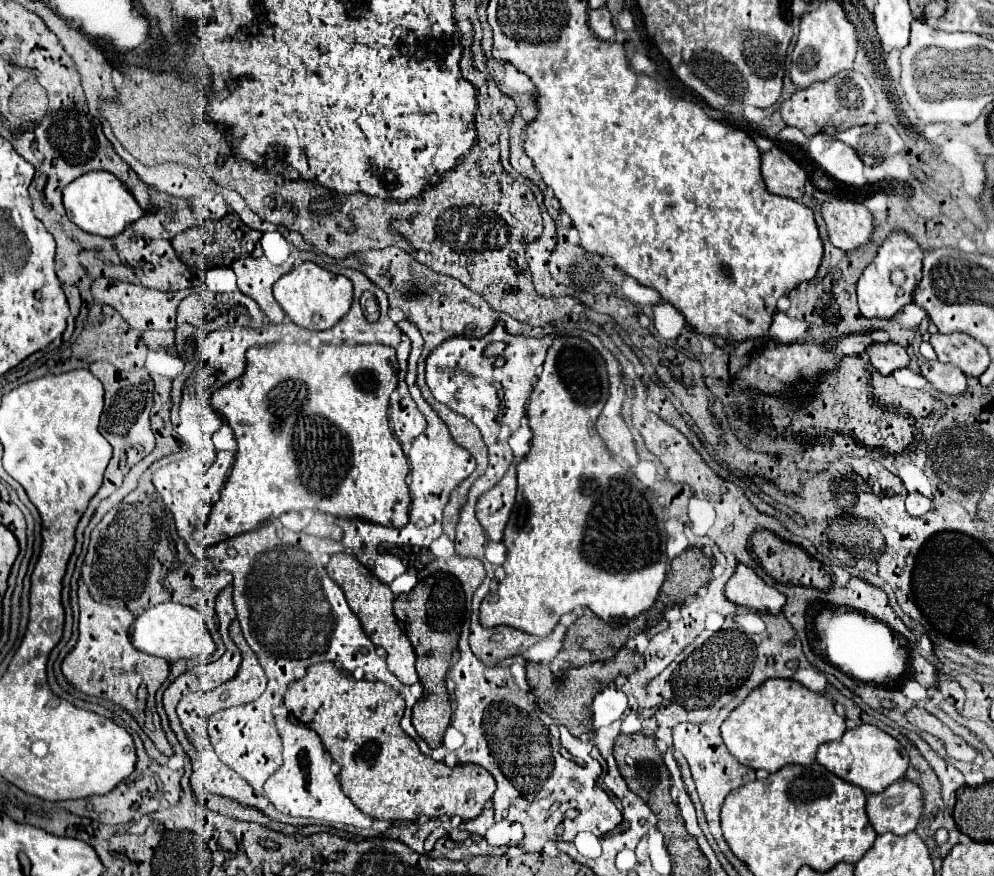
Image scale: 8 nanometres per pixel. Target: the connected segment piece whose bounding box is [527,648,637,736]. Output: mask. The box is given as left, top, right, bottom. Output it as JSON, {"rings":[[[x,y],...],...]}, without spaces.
{"rings":[[[623,648],[617,658],[609,660],[609,662],[595,662],[589,666],[581,666],[573,670],[573,682],[555,682],[551,670],[547,664],[535,664],[529,662],[527,664],[527,682],[531,686],[531,692],[537,698],[537,706],[547,712],[549,716],[553,716],[555,720],[559,720],[573,736],[581,736],[581,734],[589,734],[593,732],[593,718],[591,718],[591,702],[595,698],[597,692],[601,692],[601,688],[605,688],[607,684],[611,684],[617,676],[629,676],[633,670],[637,670],[635,660],[637,654],[635,652],[625,652],[627,648]]]}

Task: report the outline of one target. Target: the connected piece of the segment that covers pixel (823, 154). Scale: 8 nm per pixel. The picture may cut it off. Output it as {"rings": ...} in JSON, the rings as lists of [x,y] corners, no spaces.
{"rings":[[[817,134],[807,146],[809,156],[835,180],[851,186],[863,186],[867,180],[863,176],[863,162],[851,150],[851,146],[839,142],[835,136]]]}

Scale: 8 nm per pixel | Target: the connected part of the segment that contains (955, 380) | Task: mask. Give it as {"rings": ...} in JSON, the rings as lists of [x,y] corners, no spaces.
{"rings":[[[927,360],[925,364],[921,364],[921,374],[939,392],[963,394],[967,388],[967,376],[953,364],[943,364],[939,360]]]}

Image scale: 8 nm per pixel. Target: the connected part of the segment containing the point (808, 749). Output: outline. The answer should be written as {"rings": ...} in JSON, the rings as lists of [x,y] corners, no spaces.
{"rings":[[[771,678],[755,688],[721,726],[723,742],[739,762],[753,770],[763,768],[767,772],[777,772],[785,764],[811,764],[821,744],[841,740],[843,734],[845,720],[823,694],[795,680],[779,678]]]}

